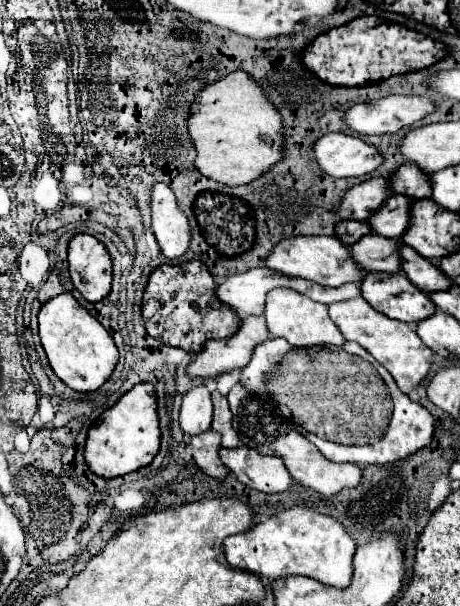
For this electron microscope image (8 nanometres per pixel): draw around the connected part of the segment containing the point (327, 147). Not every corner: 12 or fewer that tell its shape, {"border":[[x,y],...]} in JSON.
{"border":[[353,134],[315,144],[331,176],[365,176],[383,164],[379,150]]}

